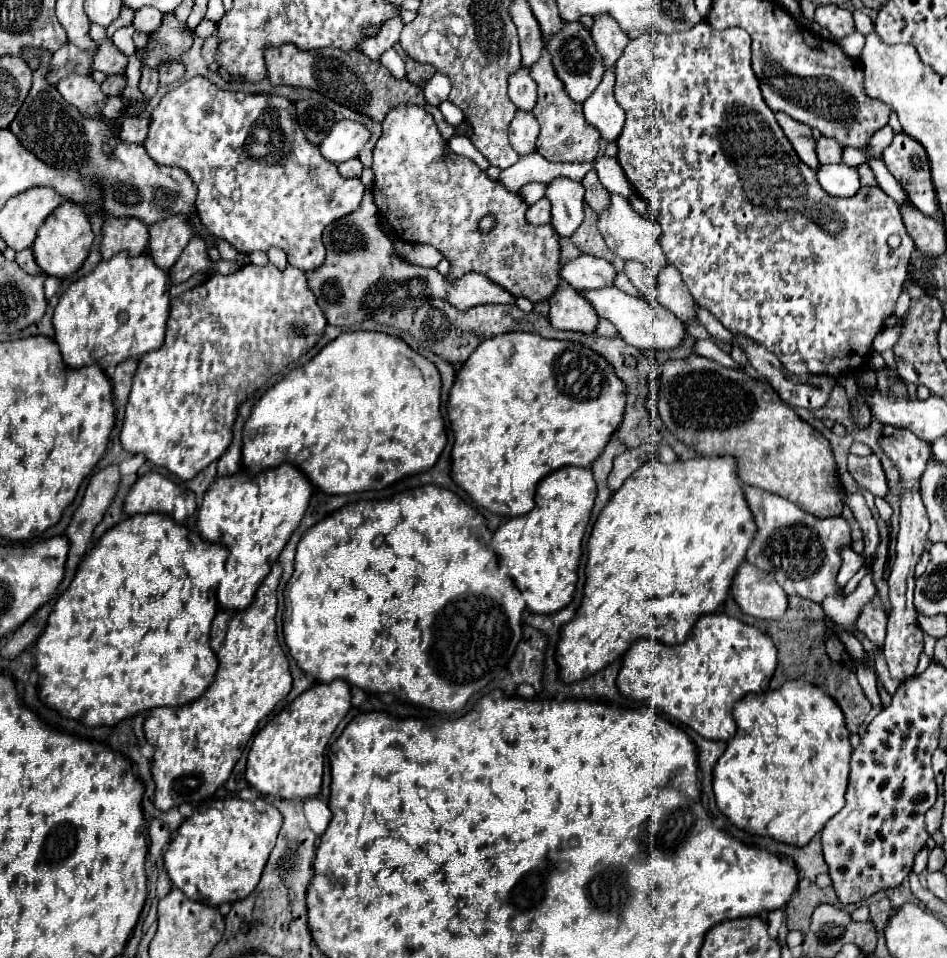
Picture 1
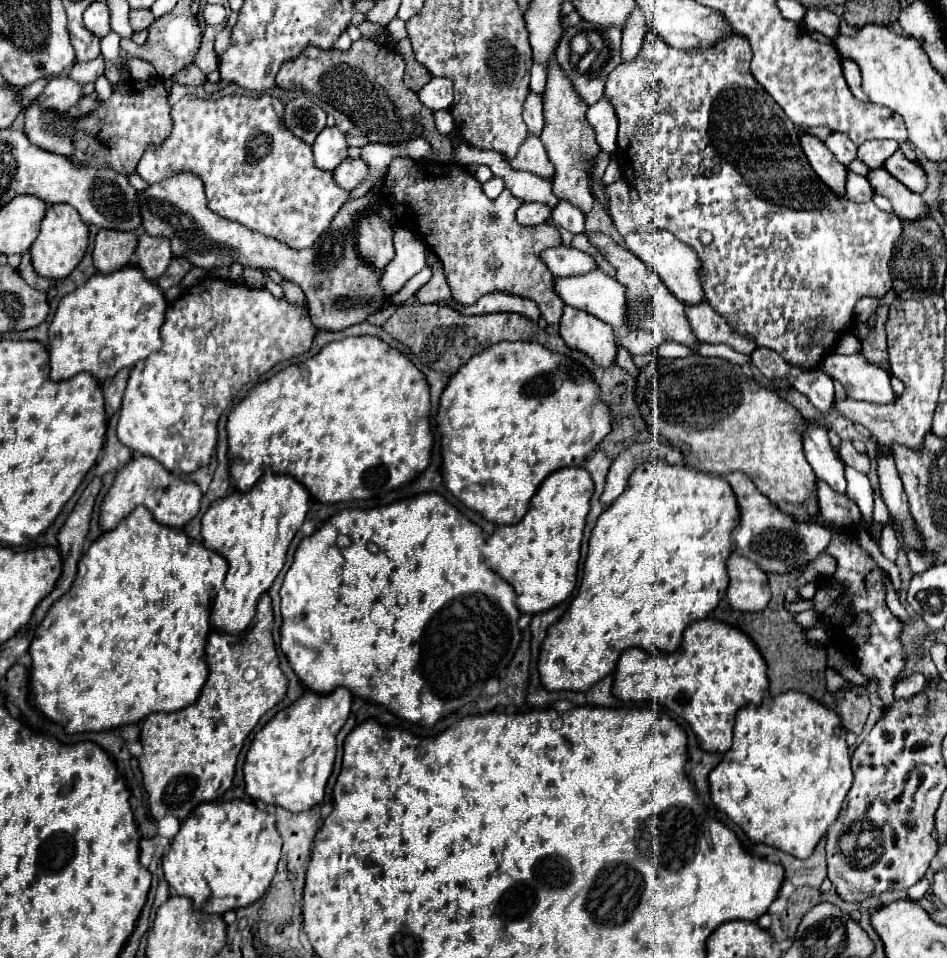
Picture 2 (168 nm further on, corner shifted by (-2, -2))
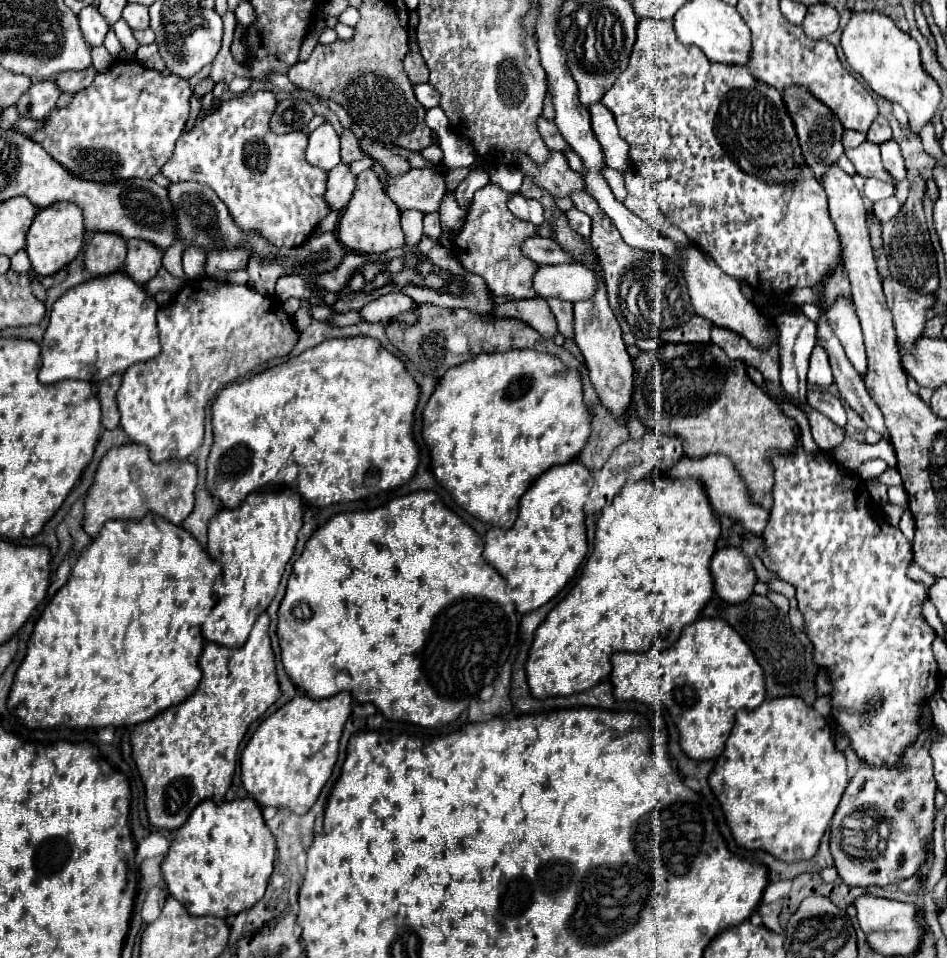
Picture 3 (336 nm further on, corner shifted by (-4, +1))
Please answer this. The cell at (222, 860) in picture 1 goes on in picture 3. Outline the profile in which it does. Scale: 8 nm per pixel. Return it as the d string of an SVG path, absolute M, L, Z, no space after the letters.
M245 797L221 805L201 801L189 821L175 831L161 871L169 893L189 913L225 919L253 907L263 897L275 857L277 843L265 825L261 807L253 799Z

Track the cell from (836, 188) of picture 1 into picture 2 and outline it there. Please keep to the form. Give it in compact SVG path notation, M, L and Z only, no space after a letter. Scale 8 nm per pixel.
M849 174L847 176L847 200L849 202L869 202L873 198L873 188L865 176Z

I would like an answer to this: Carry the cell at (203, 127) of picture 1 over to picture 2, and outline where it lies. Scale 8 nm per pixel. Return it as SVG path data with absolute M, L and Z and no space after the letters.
M183 96L173 106L171 118L175 126L169 140L165 140L159 148L149 148L139 160L137 172L149 184L161 182L173 172L191 172L203 180L207 204L213 212L223 218L237 220L251 230L263 232L289 248L309 248L347 202L349 192L335 184L333 174L315 168L311 160L311 146L285 128L283 104L273 96L225 96L221 100Z

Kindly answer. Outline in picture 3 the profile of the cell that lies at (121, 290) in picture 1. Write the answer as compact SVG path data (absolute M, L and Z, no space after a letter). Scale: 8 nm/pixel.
M123 271L105 277L93 277L77 287L71 287L55 301L51 309L49 327L41 343L43 365L39 369L39 381L47 385L63 379L83 379L89 383L99 383L113 373L125 373L125 369L133 363L155 357L161 351L155 325L157 309L157 301L149 293L145 293L145 287L137 285L137 281L133 281L131 277L125 277Z

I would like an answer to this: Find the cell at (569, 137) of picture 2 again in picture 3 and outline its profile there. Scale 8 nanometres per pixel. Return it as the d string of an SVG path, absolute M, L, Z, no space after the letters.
M573 191L569 197L575 209L593 219L589 243L601 261L609 303L623 333L633 333L637 339L661 337L667 343L709 343L709 329L713 323L705 321L705 317L697 315L689 305L685 281L677 265L661 253L645 253L625 245L615 225L605 217L597 201L589 197L587 191Z

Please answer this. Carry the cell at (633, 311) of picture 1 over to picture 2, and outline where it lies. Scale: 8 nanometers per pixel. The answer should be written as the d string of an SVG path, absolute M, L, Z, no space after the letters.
M593 270L581 276L567 276L567 278L553 278L553 288L557 292L557 296L573 308L579 308L583 312L589 312L597 318L601 318L603 322L611 324L617 330L625 330L625 314L627 314L627 302L625 302L625 292L623 292L623 284L619 284L615 278L603 274L601 270Z

